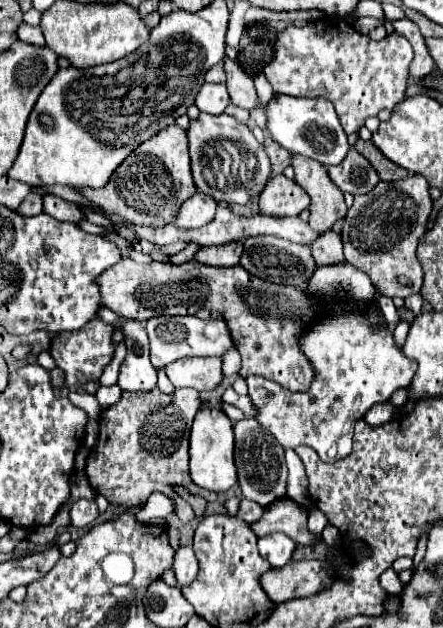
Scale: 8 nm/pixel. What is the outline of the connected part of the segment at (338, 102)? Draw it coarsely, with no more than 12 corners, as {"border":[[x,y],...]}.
{"border":[[346,19],[286,27],[264,75],[316,97],[326,71],[344,131],[406,99],[412,45]]}

